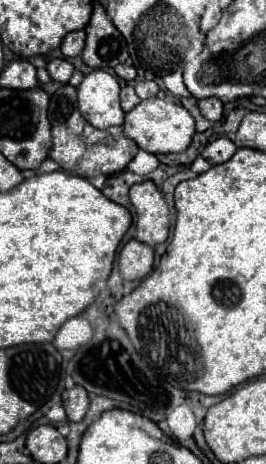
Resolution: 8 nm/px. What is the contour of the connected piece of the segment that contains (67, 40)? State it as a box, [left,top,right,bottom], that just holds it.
[61,30,85,56]

